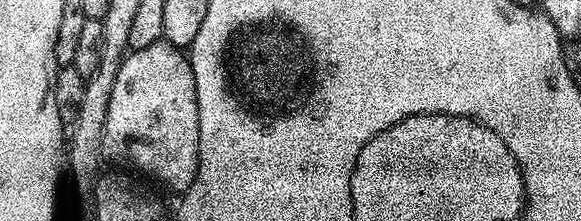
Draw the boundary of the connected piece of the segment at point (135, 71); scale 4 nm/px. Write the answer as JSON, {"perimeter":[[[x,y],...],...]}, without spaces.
{"perimeter":[[[163,41],[154,45],[146,45],[146,49],[129,50],[120,63],[118,77],[114,77],[114,93],[110,93],[110,109],[106,109],[106,117],[102,124],[104,126],[104,149],[109,156],[113,155],[118,162],[129,163],[134,170],[141,171],[142,174],[149,175],[150,178],[157,179],[160,183],[165,183],[170,190],[176,191],[175,193],[187,191],[198,173],[198,101],[189,56],[183,50]]]}

